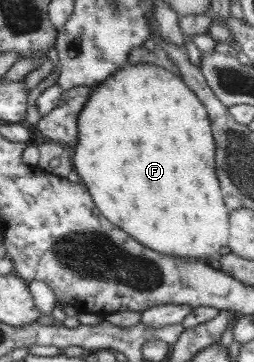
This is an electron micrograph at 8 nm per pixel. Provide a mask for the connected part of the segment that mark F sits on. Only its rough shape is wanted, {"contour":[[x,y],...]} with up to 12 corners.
{"contour":[[125,63],[77,115],[73,169],[141,245],[218,258],[208,113]]}

